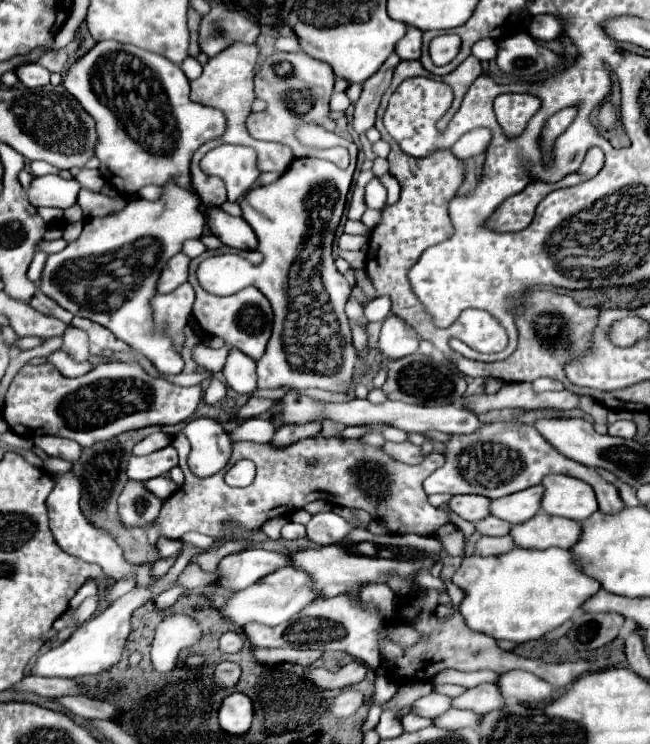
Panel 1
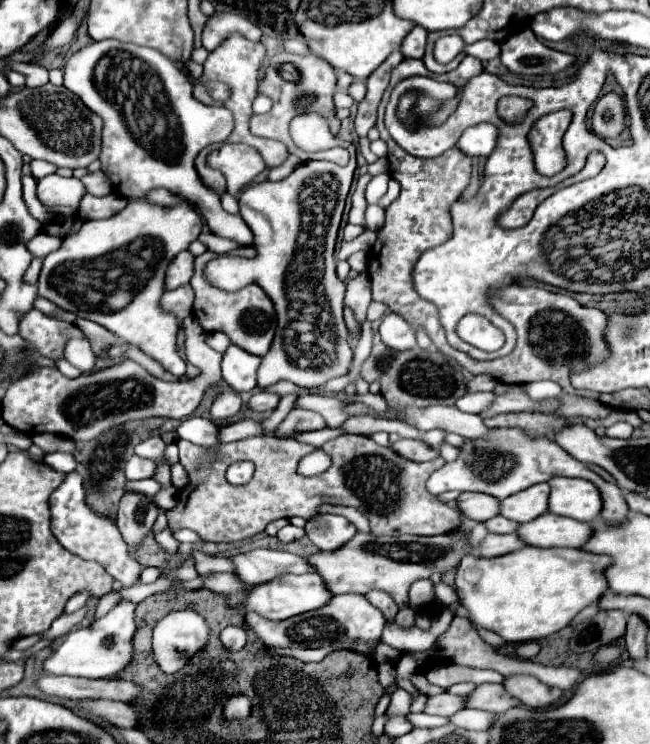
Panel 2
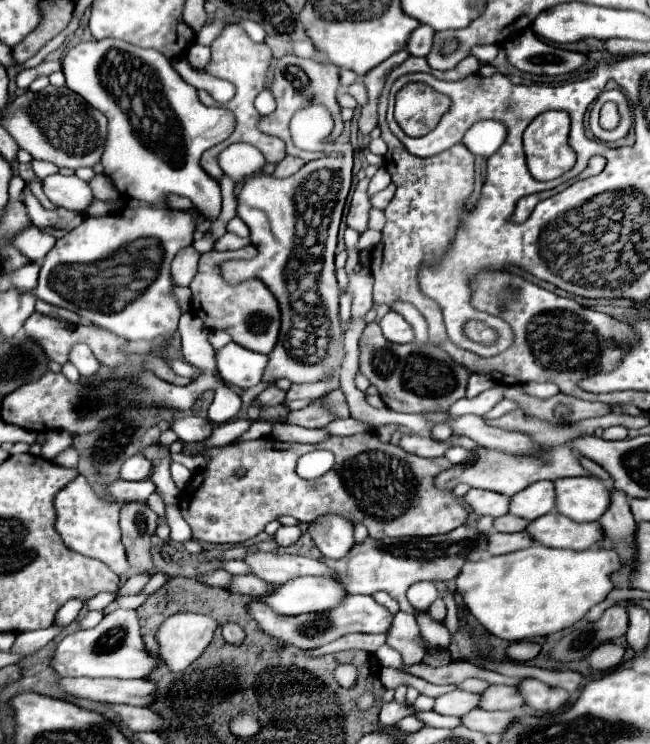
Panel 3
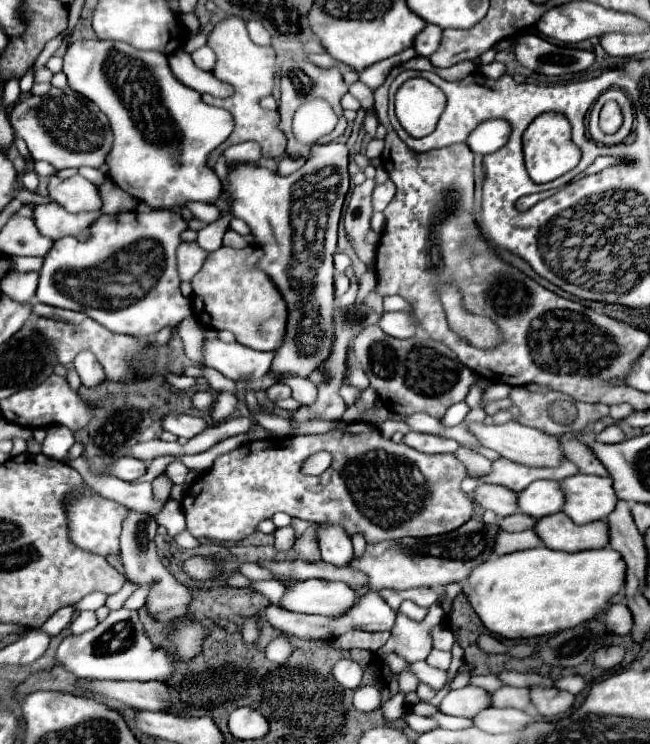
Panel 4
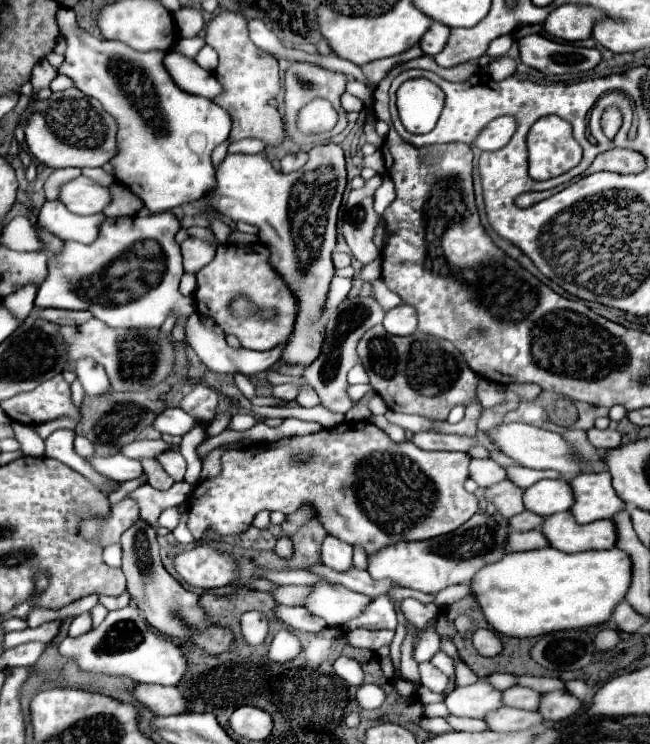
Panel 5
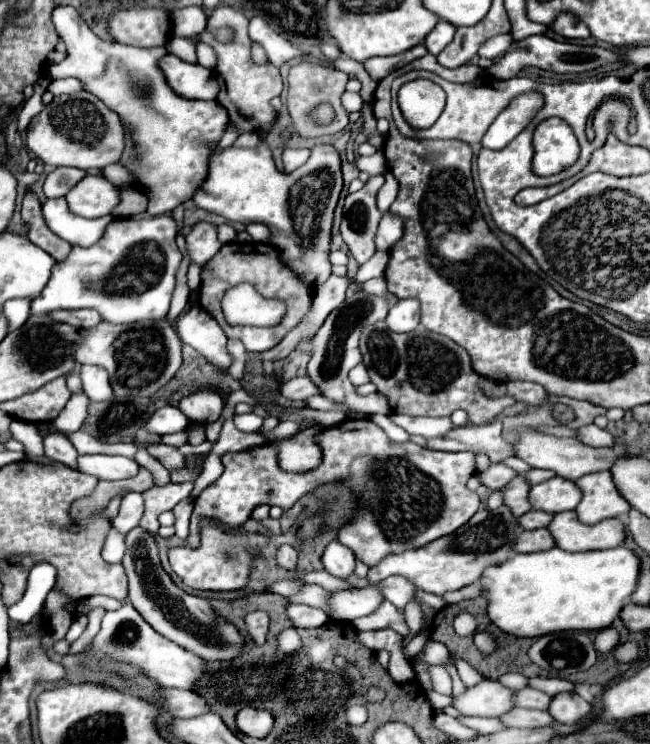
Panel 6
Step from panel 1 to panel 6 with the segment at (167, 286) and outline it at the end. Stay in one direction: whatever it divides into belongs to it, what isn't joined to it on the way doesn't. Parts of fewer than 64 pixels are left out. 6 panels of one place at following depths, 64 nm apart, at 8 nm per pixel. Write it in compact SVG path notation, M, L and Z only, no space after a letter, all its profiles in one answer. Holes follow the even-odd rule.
M196 222L186 236L190 260L204 266L218 250L220 250L220 240L218 240L218 226L210 222Z

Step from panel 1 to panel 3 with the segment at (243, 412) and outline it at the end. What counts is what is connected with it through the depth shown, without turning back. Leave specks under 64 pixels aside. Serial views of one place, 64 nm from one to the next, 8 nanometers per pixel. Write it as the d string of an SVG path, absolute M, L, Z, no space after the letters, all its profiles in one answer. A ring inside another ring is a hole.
M270 384L260 396L258 396L258 404L266 404L266 406L274 406L274 404L282 404L286 398L286 390L280 390L278 386Z

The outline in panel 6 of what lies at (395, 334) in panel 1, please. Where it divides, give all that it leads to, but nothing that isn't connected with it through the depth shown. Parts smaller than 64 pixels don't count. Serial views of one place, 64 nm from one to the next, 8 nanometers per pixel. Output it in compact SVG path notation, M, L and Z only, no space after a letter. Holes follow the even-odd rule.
M416 298L398 300L390 314L386 316L386 324L394 332L412 332L420 324L420 302Z

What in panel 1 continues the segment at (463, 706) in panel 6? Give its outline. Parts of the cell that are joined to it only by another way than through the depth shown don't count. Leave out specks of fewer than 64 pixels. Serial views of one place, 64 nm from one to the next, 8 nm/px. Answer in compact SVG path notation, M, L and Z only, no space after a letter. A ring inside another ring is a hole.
M432 692L432 694L416 700L414 706L412 706L412 712L420 714L420 716L426 716L426 718L436 718L436 716L448 712L450 708L452 708L452 698L450 696Z

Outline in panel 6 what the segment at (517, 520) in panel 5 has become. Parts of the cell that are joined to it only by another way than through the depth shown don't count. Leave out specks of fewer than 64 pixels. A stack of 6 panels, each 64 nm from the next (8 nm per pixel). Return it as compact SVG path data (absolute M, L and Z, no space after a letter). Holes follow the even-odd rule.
M530 510L526 512L524 516L520 516L520 522L522 522L522 528L524 530L536 530L536 528L546 528L550 522L552 522L554 514L546 514L542 510Z

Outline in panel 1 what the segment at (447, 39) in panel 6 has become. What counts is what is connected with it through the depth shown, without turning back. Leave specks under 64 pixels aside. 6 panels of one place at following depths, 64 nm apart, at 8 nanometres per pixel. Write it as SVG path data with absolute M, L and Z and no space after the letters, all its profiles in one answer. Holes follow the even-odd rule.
M410 26L410 30L406 32L406 38L402 38L402 42L398 42L396 54L402 60L418 60L422 54L422 30Z

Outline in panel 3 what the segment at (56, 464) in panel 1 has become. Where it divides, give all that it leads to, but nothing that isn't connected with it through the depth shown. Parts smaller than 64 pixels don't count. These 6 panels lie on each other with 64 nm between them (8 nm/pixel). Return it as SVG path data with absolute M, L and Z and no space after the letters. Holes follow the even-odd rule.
M71 446L61 452L54 461L58 466L64 466L64 468L76 468L78 466L78 452L76 452L76 448Z

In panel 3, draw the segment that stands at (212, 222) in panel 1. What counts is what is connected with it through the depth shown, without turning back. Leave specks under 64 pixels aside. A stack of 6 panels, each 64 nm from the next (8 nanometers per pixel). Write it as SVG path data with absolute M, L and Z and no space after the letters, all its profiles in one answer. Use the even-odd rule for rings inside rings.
M92 40L92 42L80 42L80 44L76 44L76 46L70 48L68 54L64 56L64 60L62 60L62 72L64 72L64 76L66 76L66 86L68 86L70 90L78 92L82 98L86 98L86 102L90 102L94 108L98 108L98 110L108 118L108 140L106 140L106 150L104 150L104 156L102 156L102 166L104 166L104 172L108 172L106 176L114 182L114 186L118 188L118 192L122 192L124 198L142 200L142 202L148 202L148 204L164 204L170 194L186 196L186 198L190 198L190 200L198 206L198 210L200 210L210 222L214 222L214 220L218 218L218 214L220 214L220 204L222 204L220 188L218 188L218 182L216 182L210 174L206 174L206 172L202 170L200 158L202 158L202 154L204 154L208 148L212 148L212 146L224 142L224 140L234 132L234 114L230 114L230 110L204 106L204 104L198 100L196 88L190 86L190 84L186 84L186 82L178 76L178 72L172 68L172 62L170 62L164 54L160 54L158 50L146 50L146 48L132 46L132 44L124 42L124 40ZM234 216L234 218L228 222L228 232L234 232L234 234L238 234L238 236L242 236L242 238L250 236L248 226L246 226L238 216Z

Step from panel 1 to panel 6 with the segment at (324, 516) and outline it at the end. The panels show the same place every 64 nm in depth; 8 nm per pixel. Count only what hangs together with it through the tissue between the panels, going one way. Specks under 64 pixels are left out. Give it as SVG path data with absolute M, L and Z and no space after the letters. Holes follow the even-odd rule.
M336 540L326 546L322 562L324 562L326 570L336 578L348 578L350 574L354 574L354 568L356 568L356 558L354 558L352 550L342 546Z

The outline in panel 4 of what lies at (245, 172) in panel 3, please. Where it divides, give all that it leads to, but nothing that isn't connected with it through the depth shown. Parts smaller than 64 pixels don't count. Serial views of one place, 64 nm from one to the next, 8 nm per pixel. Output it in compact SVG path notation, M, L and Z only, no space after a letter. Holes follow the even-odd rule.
M240 142L236 146L230 146L226 152L226 164L238 164L238 162L258 162L262 158L262 152L260 152L260 144L258 142Z

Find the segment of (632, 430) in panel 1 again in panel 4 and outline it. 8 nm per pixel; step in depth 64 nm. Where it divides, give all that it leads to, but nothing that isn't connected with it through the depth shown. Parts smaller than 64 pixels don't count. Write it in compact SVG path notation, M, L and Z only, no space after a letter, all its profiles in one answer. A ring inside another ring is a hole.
M606 426L600 434L594 434L594 440L602 444L616 444L624 440L624 432L618 426Z

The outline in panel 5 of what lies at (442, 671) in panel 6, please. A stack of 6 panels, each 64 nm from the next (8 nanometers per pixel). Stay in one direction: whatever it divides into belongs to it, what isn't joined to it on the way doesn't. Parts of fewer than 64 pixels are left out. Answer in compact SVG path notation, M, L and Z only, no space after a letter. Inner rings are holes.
M430 662L420 664L420 676L422 676L422 684L428 686L432 692L442 694L448 686L448 676L444 672L440 672L436 666L432 666Z

